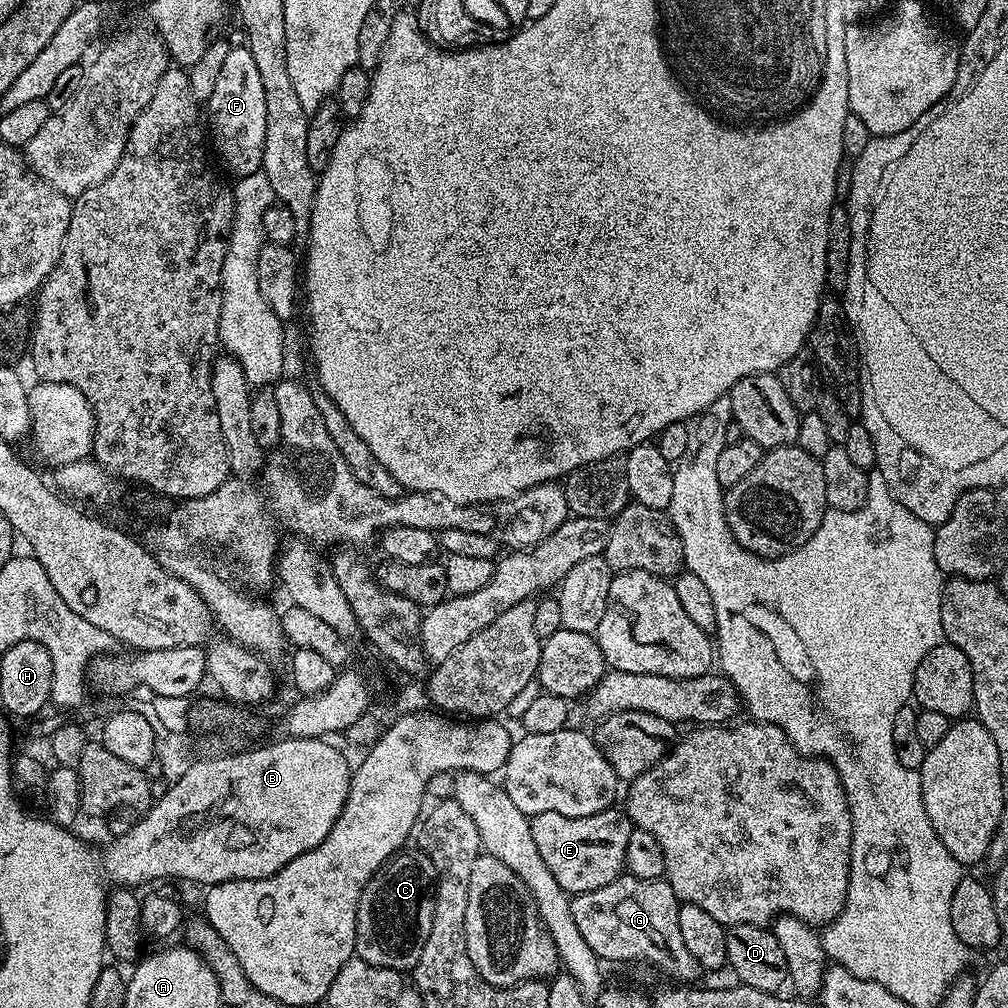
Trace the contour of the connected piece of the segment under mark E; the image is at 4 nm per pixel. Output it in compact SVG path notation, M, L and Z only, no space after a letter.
M609 810L586 818L566 818L566 814L538 814L531 817L534 846L554 874L558 886L569 894L579 894L610 886L625 871L626 842L634 827L623 811Z

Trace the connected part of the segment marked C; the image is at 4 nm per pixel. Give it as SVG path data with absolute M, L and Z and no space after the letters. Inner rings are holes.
M401 850L392 857L366 882L360 895L356 911L356 950L359 959L374 966L386 966L397 970L411 970L416 967L418 958L430 938L430 922L438 903L438 877L434 862L419 850Z

